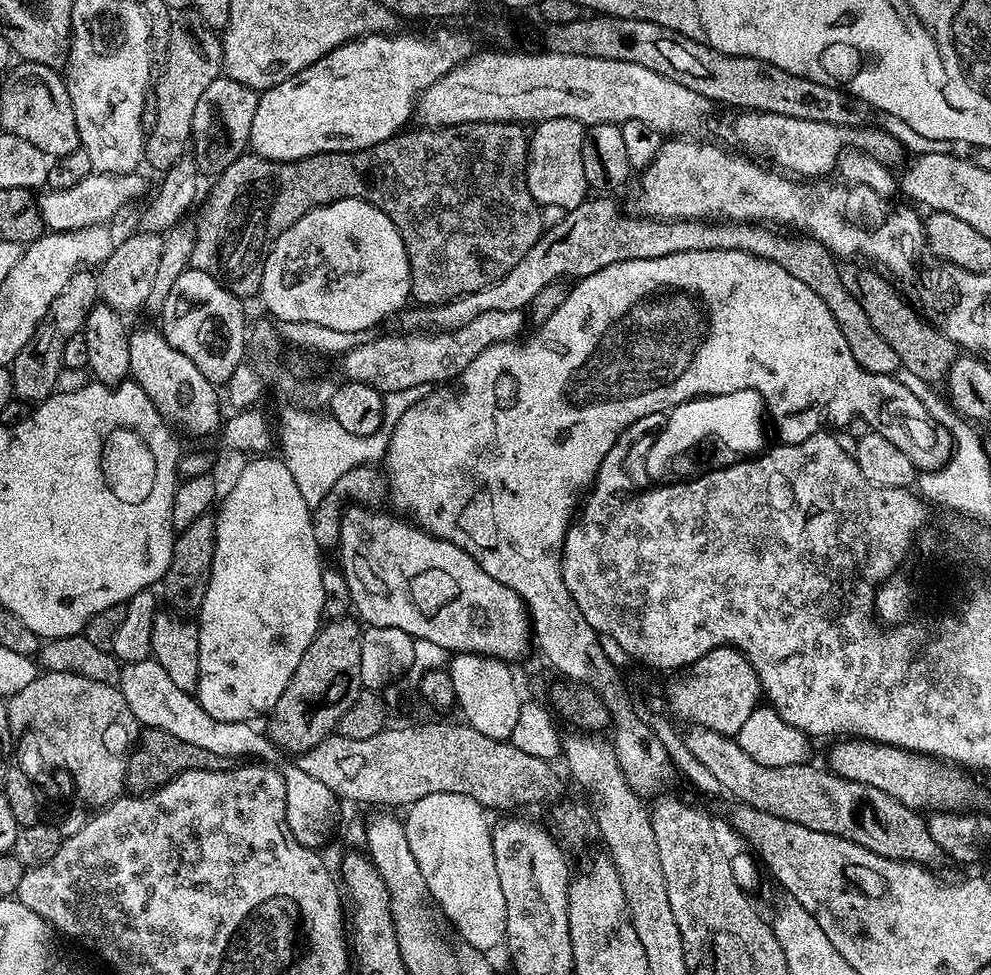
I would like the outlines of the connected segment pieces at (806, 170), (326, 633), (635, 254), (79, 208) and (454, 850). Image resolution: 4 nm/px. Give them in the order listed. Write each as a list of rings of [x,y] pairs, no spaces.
[[[747,110],[737,111],[733,116],[736,117],[729,122],[728,128],[746,147],[760,148],[765,161],[773,160],[768,162],[777,169],[800,178],[824,178],[829,175],[827,172],[835,173],[837,164],[840,163],[840,155],[845,149],[864,152],[887,166],[895,166],[896,163],[899,165],[905,159],[903,146],[890,133],[879,132],[873,126],[839,128],[830,122],[810,122],[806,118],[790,118],[773,112]]]
[[[332,620],[329,624],[327,621],[321,627],[306,654],[302,654],[302,662],[298,662],[298,670],[294,670],[286,690],[282,690],[282,698],[278,698],[267,717],[266,735],[281,753],[299,754],[318,746],[318,742],[339,729],[342,714],[360,697],[362,628],[352,620]]]
[[[600,194],[593,198],[586,198],[576,208],[567,209],[564,216],[556,225],[545,227],[544,233],[530,246],[526,258],[510,270],[510,274],[503,276],[498,282],[494,282],[490,287],[483,288],[477,292],[471,292],[465,296],[460,296],[456,300],[447,300],[445,304],[433,304],[431,306],[412,306],[407,310],[401,311],[398,321],[405,333],[415,333],[417,330],[435,330],[437,333],[453,333],[457,328],[465,326],[472,318],[477,318],[478,314],[490,310],[518,311],[529,307],[532,299],[539,291],[545,289],[550,283],[563,281],[568,276],[579,278],[589,276],[606,266],[614,266],[614,262],[626,262],[627,260],[637,260],[638,258],[662,258],[666,254],[678,254],[679,252],[701,252],[702,250],[738,250],[739,252],[748,252],[752,256],[757,256],[763,260],[772,260],[786,274],[794,274],[798,282],[806,282],[822,302],[834,314],[834,322],[838,322],[838,330],[842,330],[842,338],[846,338],[846,346],[850,346],[850,354],[854,354],[854,362],[862,366],[867,372],[882,374],[883,376],[893,375],[900,368],[900,359],[898,354],[884,339],[874,326],[870,326],[870,318],[866,318],[862,306],[854,302],[854,294],[846,290],[846,286],[840,277],[841,265],[837,257],[832,255],[832,251],[817,240],[803,234],[788,234],[792,236],[783,236],[783,231],[777,230],[772,226],[763,224],[737,224],[735,222],[705,222],[703,220],[653,220],[651,218],[641,218],[639,215],[619,216],[616,213],[616,204],[607,195]]]
[[[97,172],[78,182],[78,186],[66,186],[66,190],[44,190],[38,196],[38,211],[41,225],[48,232],[73,232],[79,228],[89,228],[92,224],[107,224],[119,217],[120,212],[131,200],[136,200],[144,192],[144,180],[136,172],[121,176]]]
[[[428,794],[424,798],[420,798],[418,802],[409,805],[407,809],[408,814],[404,816],[404,829],[406,830],[407,841],[410,845],[410,850],[414,853],[415,862],[422,872],[422,878],[426,881],[428,895],[432,902],[440,909],[444,910],[445,916],[456,926],[457,932],[460,934],[459,939],[477,949],[482,953],[489,953],[499,943],[500,945],[505,941],[506,934],[506,898],[503,897],[502,886],[499,885],[498,866],[495,865],[494,848],[492,838],[492,822],[489,822],[489,813],[482,805],[474,798],[469,798],[462,794]]]

